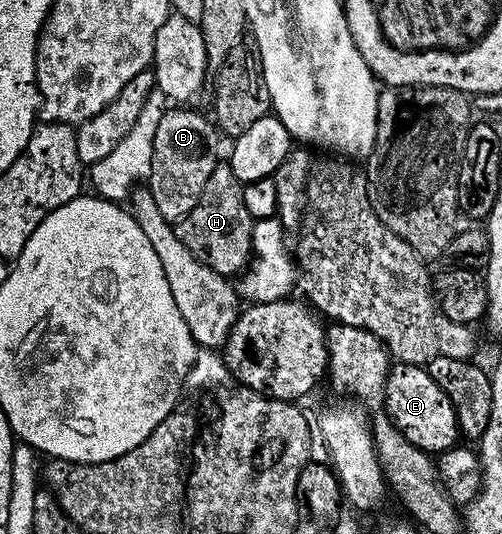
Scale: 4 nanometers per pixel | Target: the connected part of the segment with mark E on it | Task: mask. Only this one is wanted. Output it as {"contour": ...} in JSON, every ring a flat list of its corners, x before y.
{"contour":[[395,363,384,386,386,412,390,420,417,448,431,454,441,454,459,443,456,410,440,386,436,386,429,371,420,364]]}

